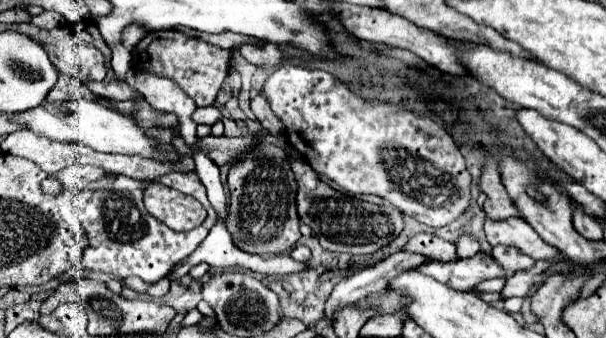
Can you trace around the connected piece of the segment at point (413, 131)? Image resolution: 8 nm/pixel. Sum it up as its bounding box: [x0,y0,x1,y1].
[263,63,471,227]

